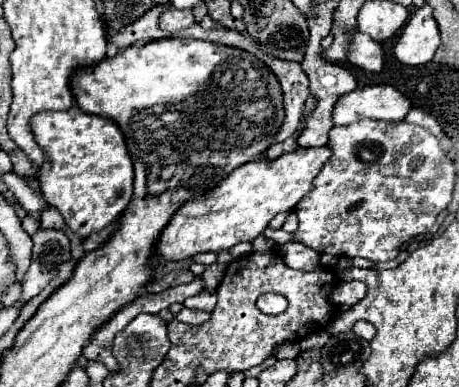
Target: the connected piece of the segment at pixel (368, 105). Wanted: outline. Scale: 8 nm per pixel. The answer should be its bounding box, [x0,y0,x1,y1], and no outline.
[333,85,411,125]

